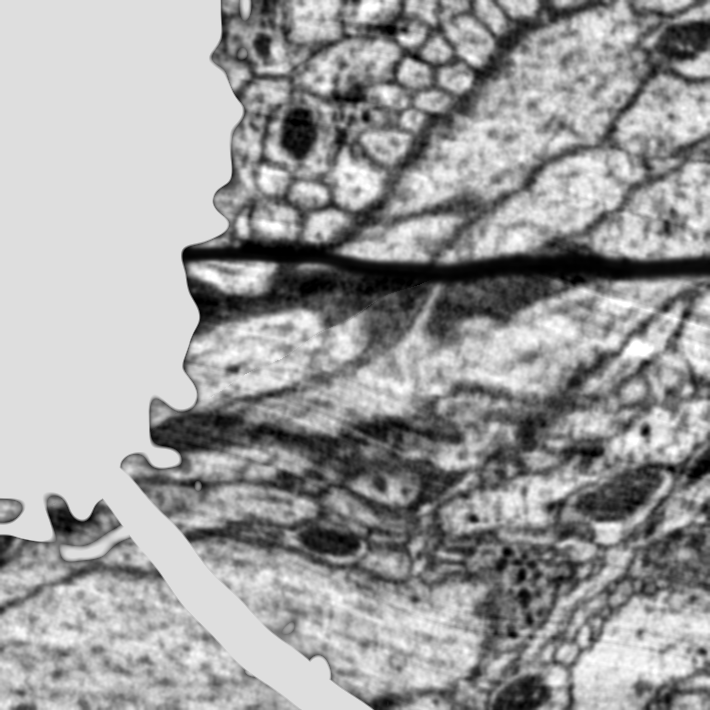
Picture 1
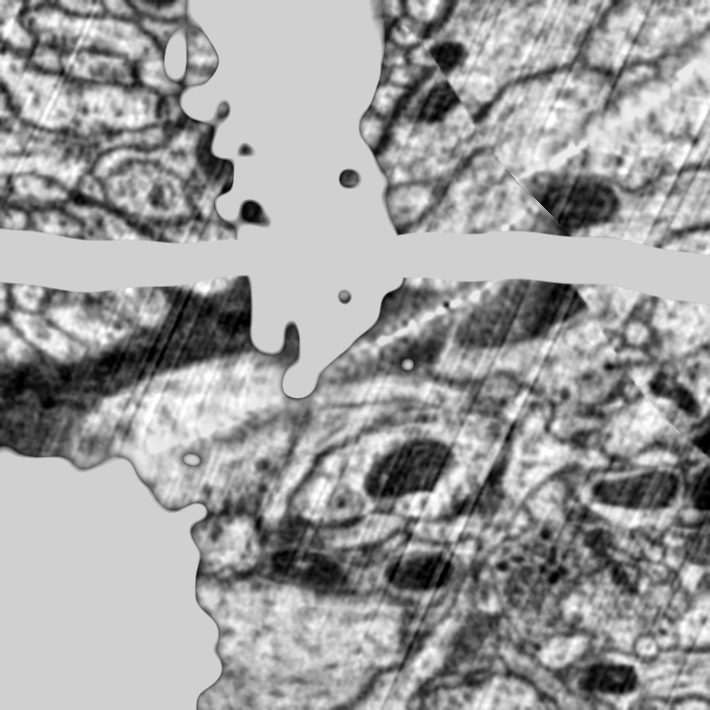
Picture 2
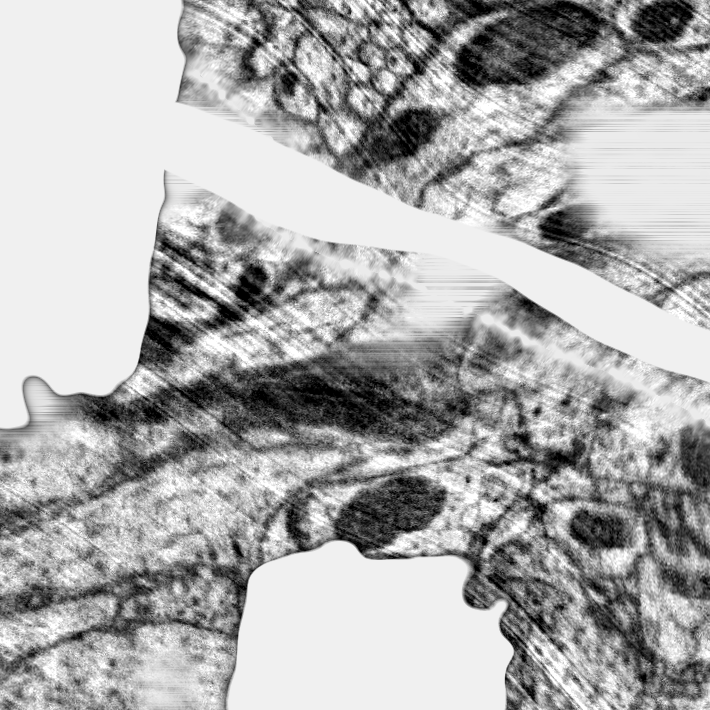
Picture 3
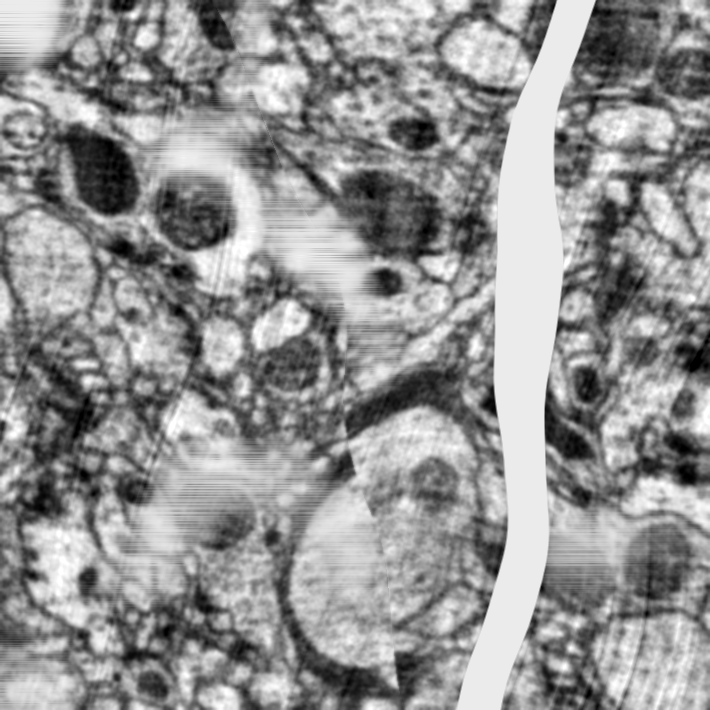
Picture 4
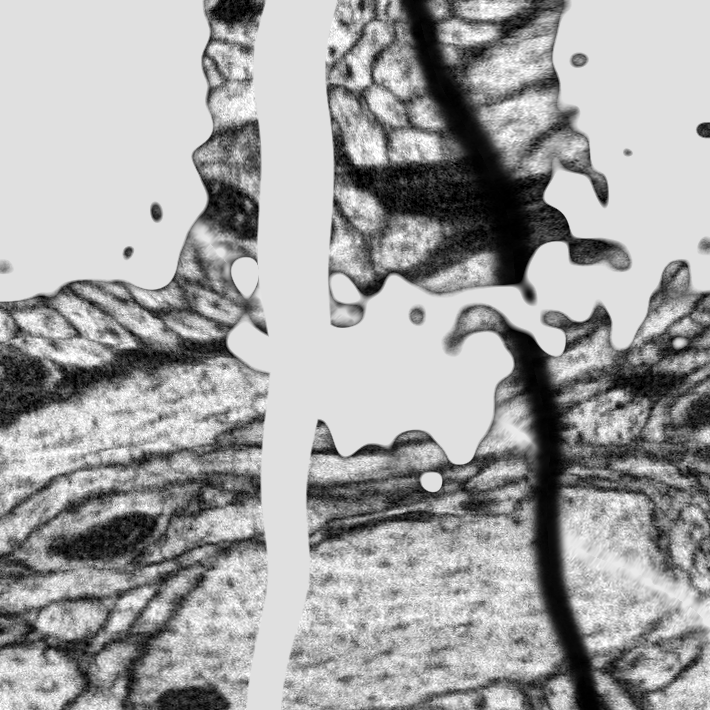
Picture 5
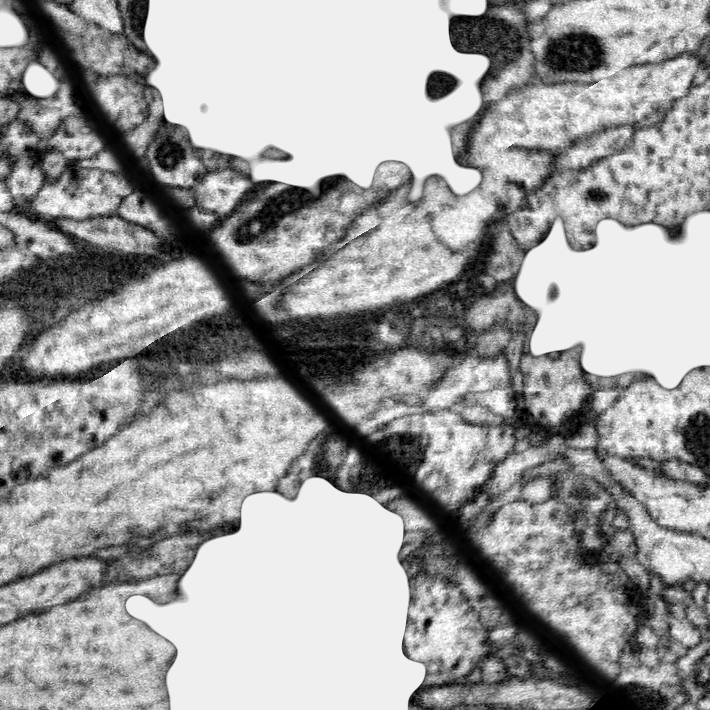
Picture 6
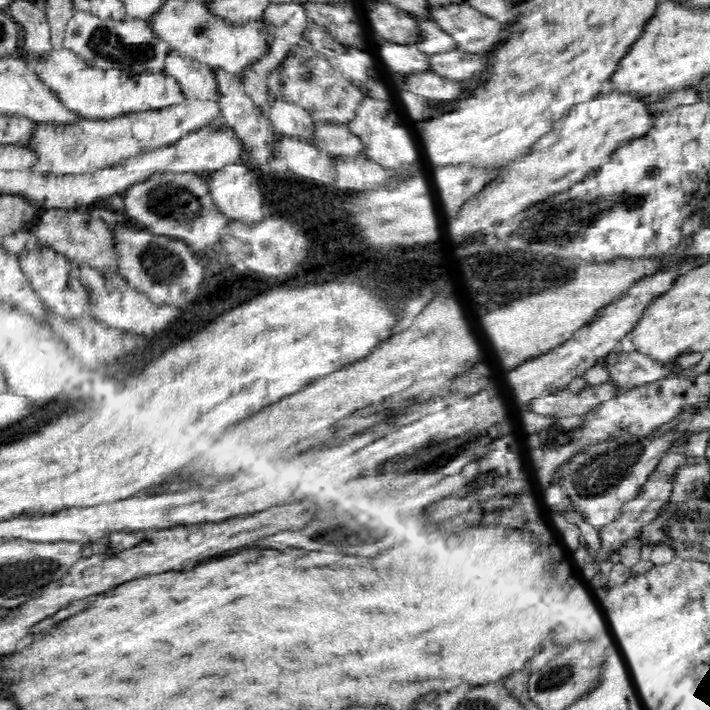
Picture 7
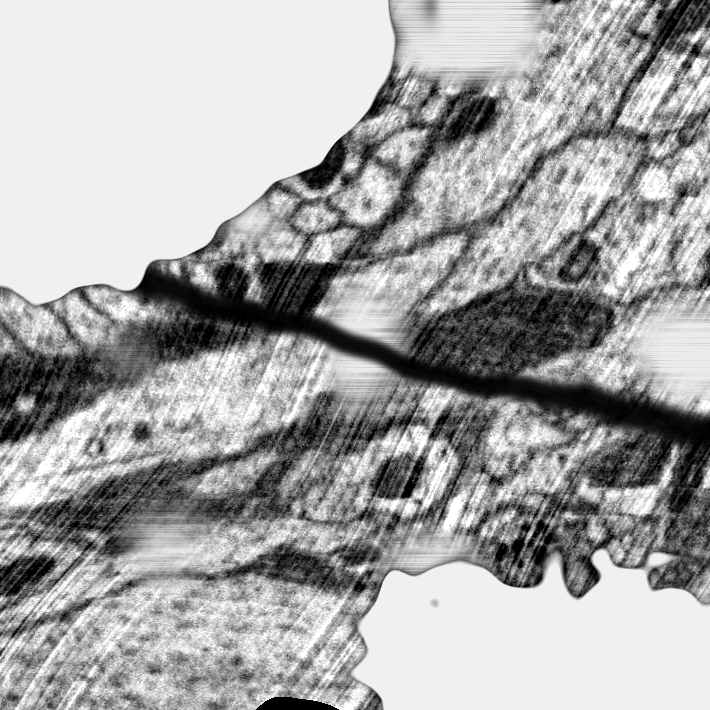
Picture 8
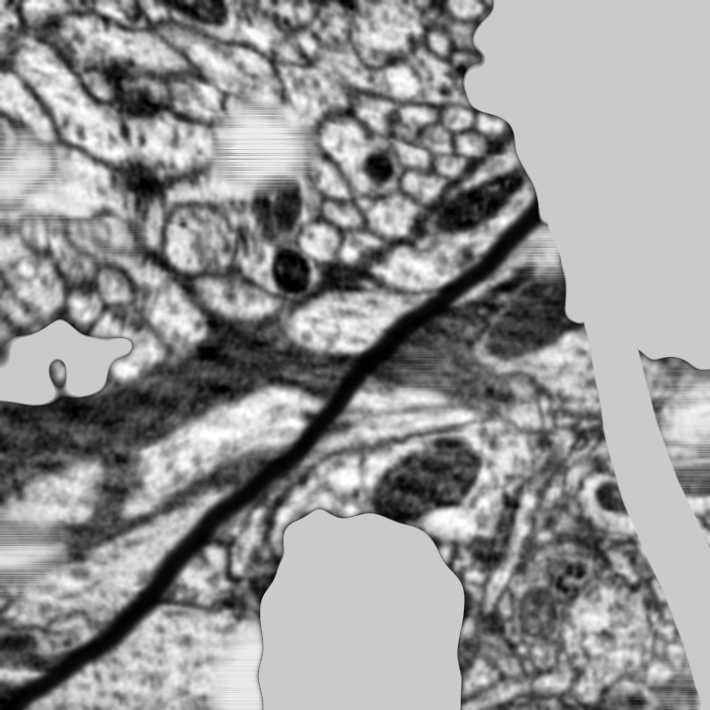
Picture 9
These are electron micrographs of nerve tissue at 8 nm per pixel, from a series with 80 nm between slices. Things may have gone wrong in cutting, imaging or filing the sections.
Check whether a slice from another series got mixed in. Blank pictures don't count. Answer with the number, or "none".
4

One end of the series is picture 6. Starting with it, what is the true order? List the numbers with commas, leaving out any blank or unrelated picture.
6, 3, 9, 2, 8, 1, 7, 5

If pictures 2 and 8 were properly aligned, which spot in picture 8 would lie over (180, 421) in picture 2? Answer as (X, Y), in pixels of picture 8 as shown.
(197, 414)

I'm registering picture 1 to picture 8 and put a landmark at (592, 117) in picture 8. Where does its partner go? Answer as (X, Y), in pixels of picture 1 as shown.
(572, 138)

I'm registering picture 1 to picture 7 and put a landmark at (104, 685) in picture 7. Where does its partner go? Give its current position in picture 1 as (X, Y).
(58, 679)

